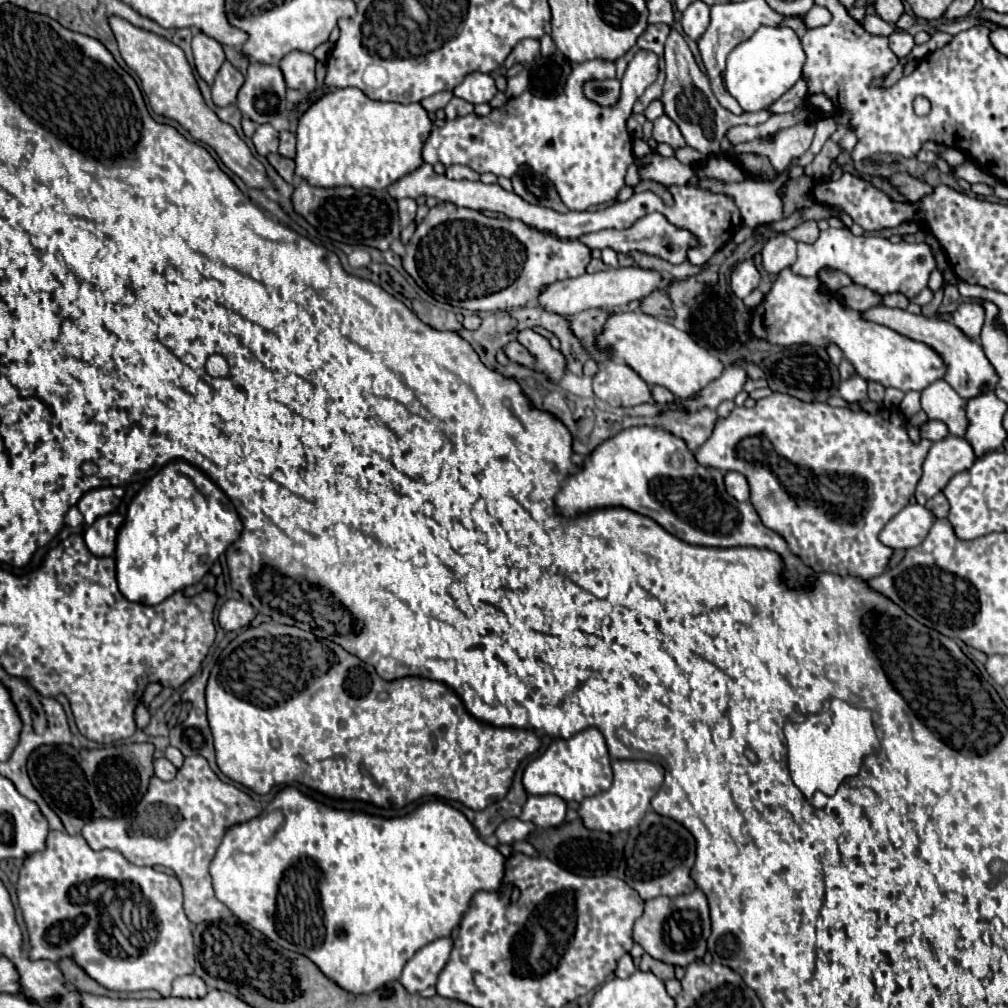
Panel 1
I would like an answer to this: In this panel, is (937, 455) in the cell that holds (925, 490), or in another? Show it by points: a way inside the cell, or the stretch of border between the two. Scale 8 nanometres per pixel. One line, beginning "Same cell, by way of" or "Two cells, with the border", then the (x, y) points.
Same cell, by way of (931, 472)

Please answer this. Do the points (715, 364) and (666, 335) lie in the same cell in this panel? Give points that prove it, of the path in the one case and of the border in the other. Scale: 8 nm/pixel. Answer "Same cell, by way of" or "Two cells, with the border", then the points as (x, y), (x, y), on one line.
Same cell, by way of (681, 338)

